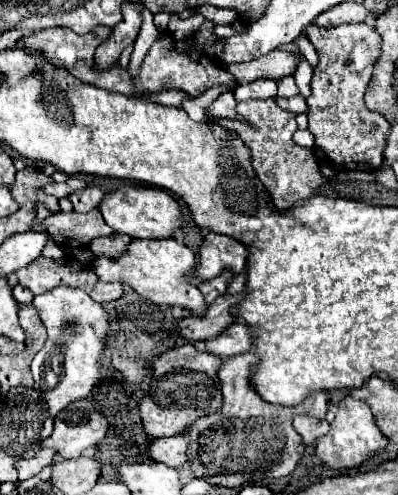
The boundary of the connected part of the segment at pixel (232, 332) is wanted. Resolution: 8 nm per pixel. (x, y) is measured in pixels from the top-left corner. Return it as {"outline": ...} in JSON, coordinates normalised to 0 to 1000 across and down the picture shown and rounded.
{"outline":[[[588,651],[583,659],[573,659],[573,667],[563,667],[558,675],[548,675],[543,683],[518,687],[518,711],[553,719],[553,723],[578,723],[593,715],[613,715],[633,707],[633,667],[608,655],[608,651]]]}

